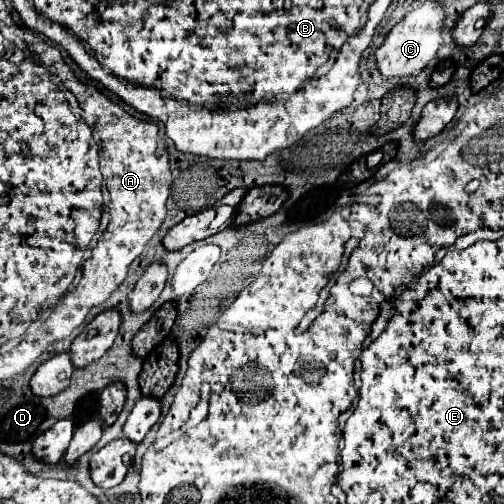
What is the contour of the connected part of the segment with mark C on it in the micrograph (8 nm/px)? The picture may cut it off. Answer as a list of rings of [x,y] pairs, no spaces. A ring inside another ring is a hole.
[[[425,1],[417,9],[409,11],[403,21],[399,21],[385,37],[383,45],[377,49],[377,69],[385,79],[399,79],[407,75],[417,75],[421,69],[435,59],[439,47],[443,45],[443,21],[445,21],[445,3],[443,1]]]

